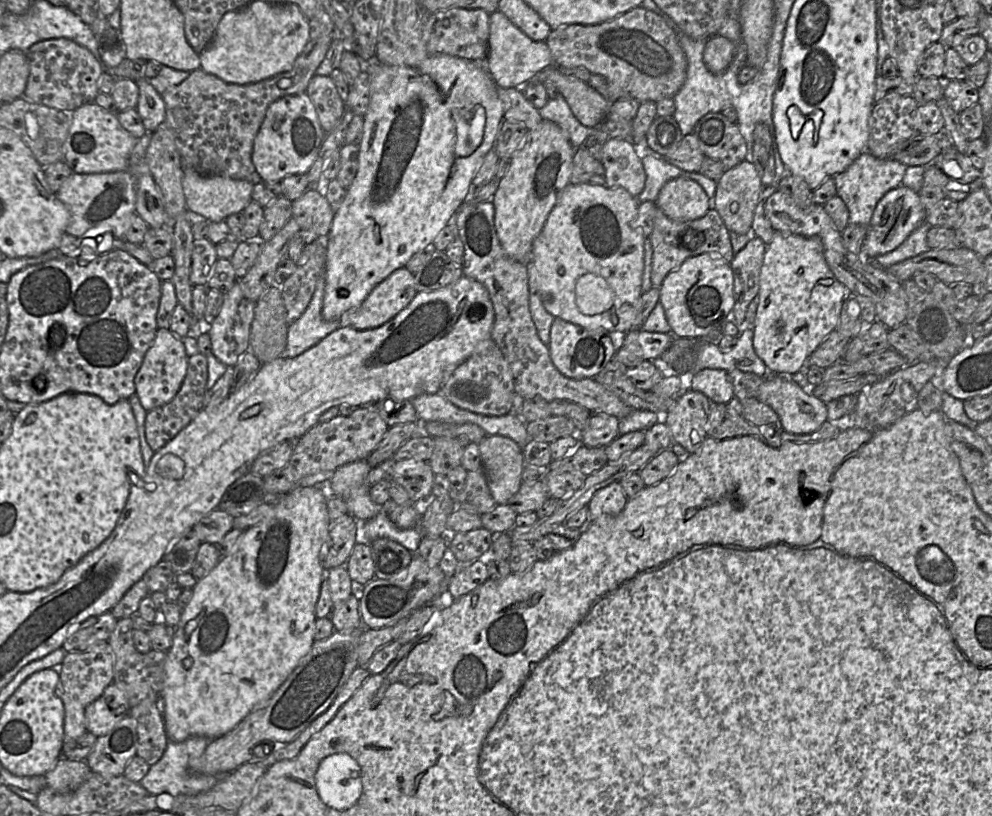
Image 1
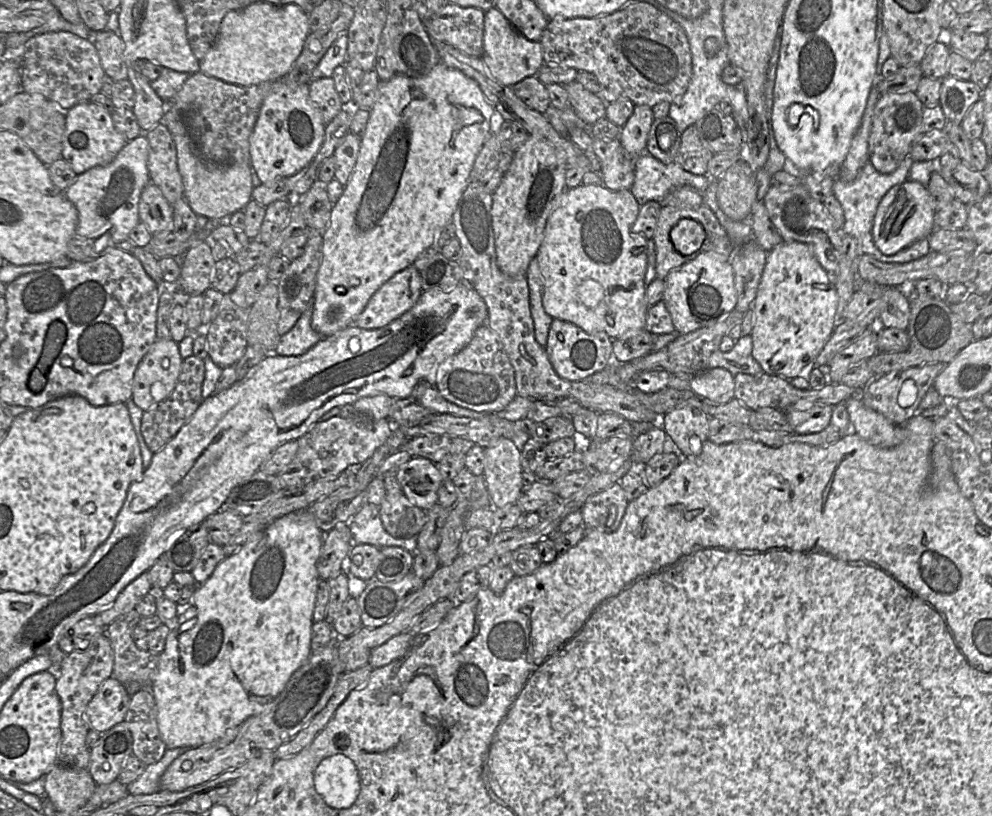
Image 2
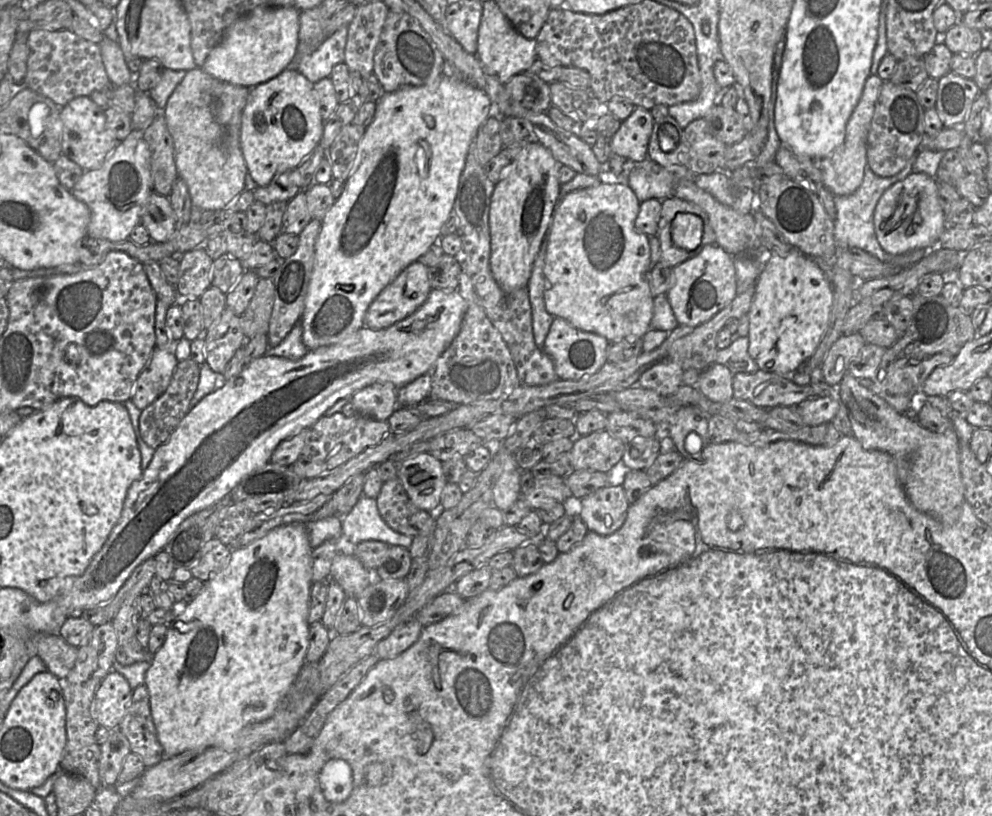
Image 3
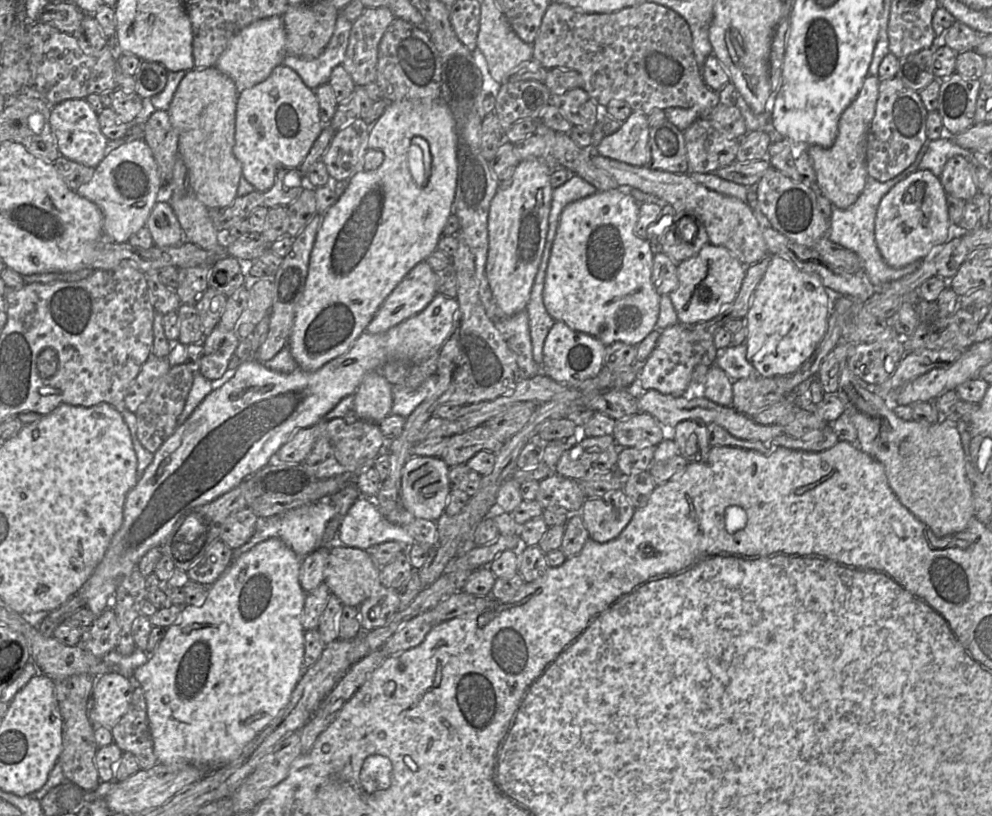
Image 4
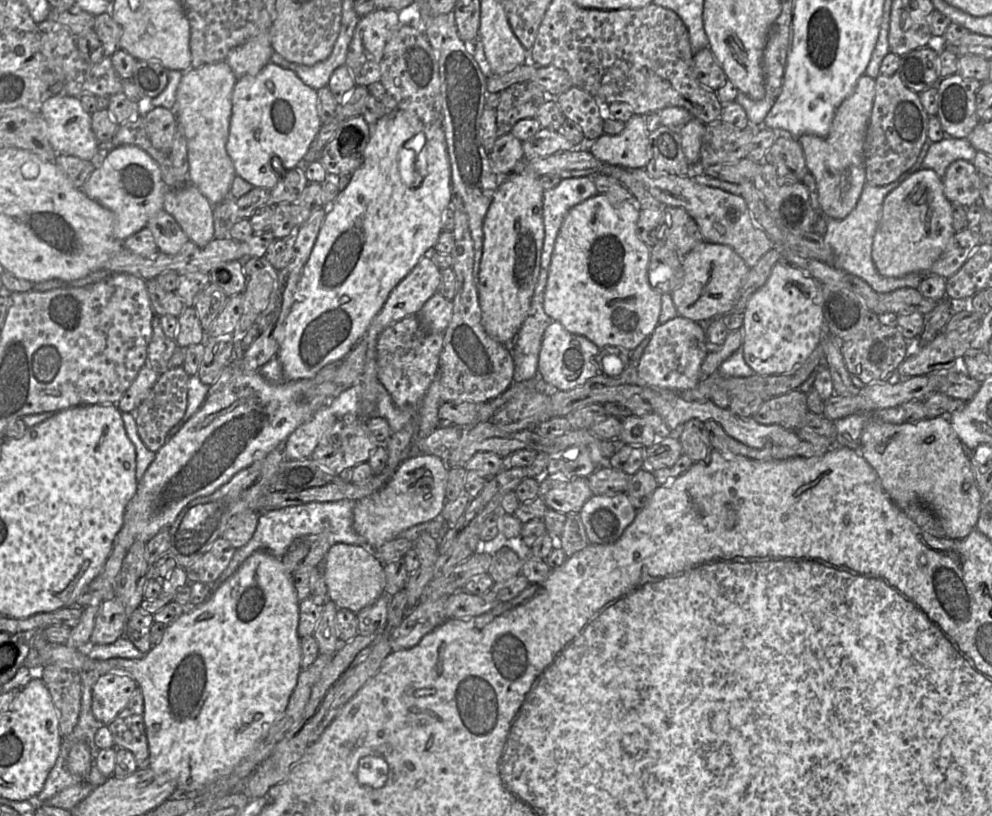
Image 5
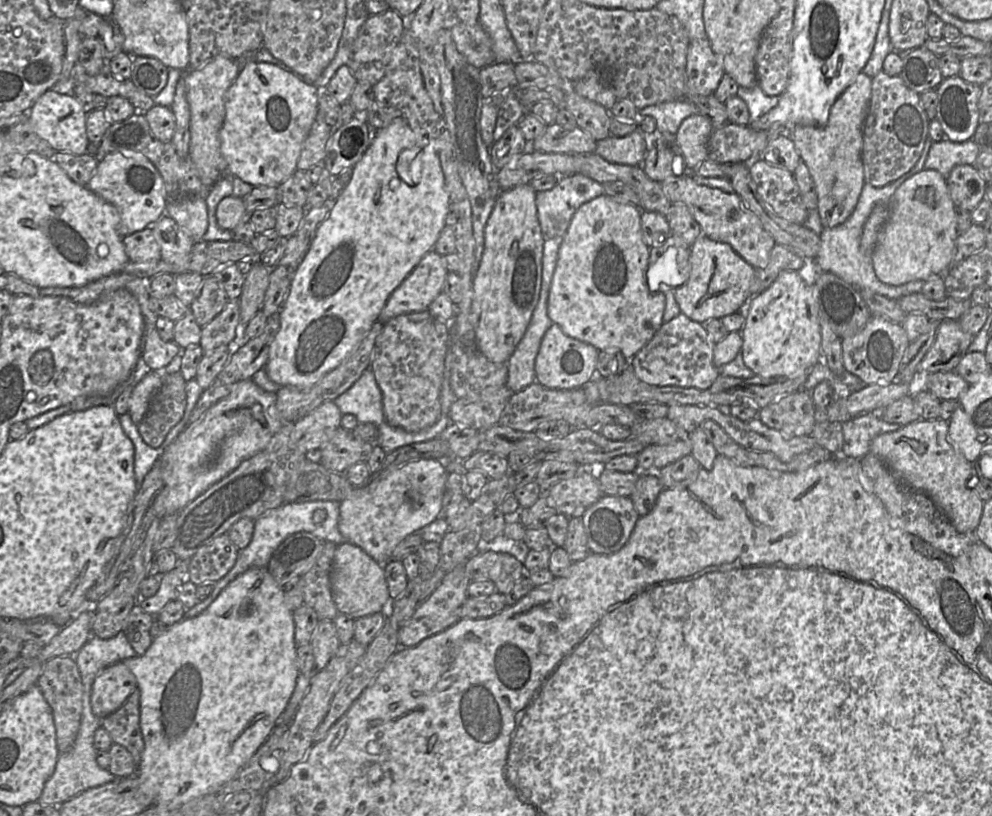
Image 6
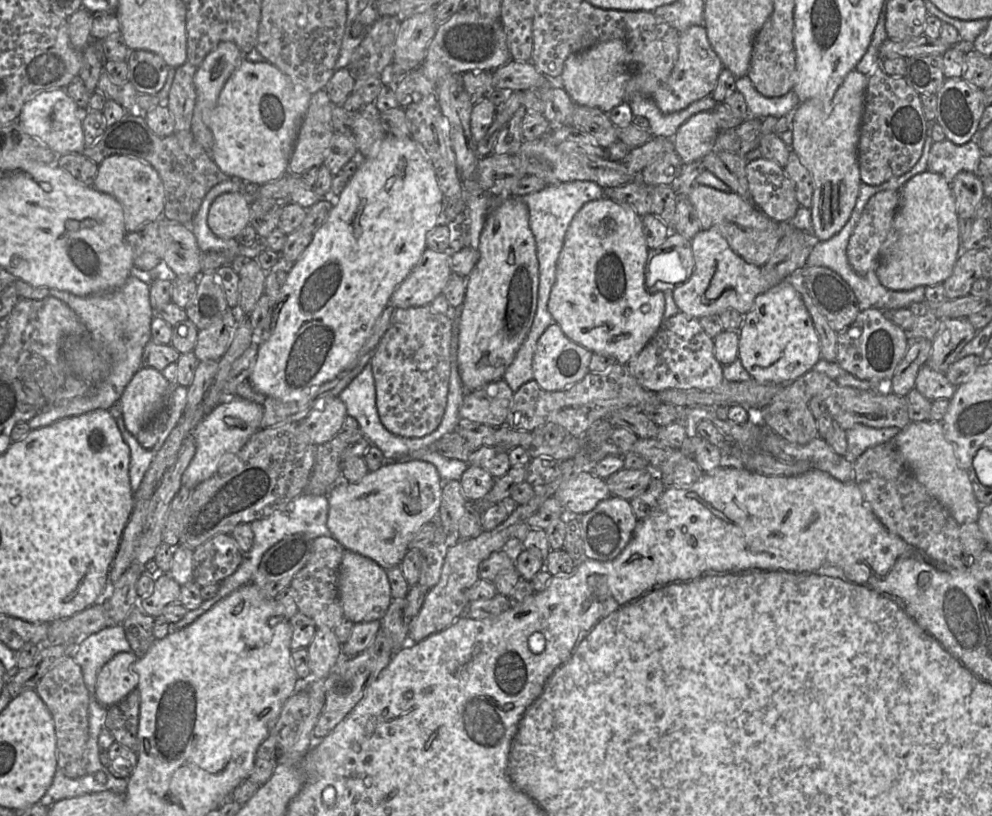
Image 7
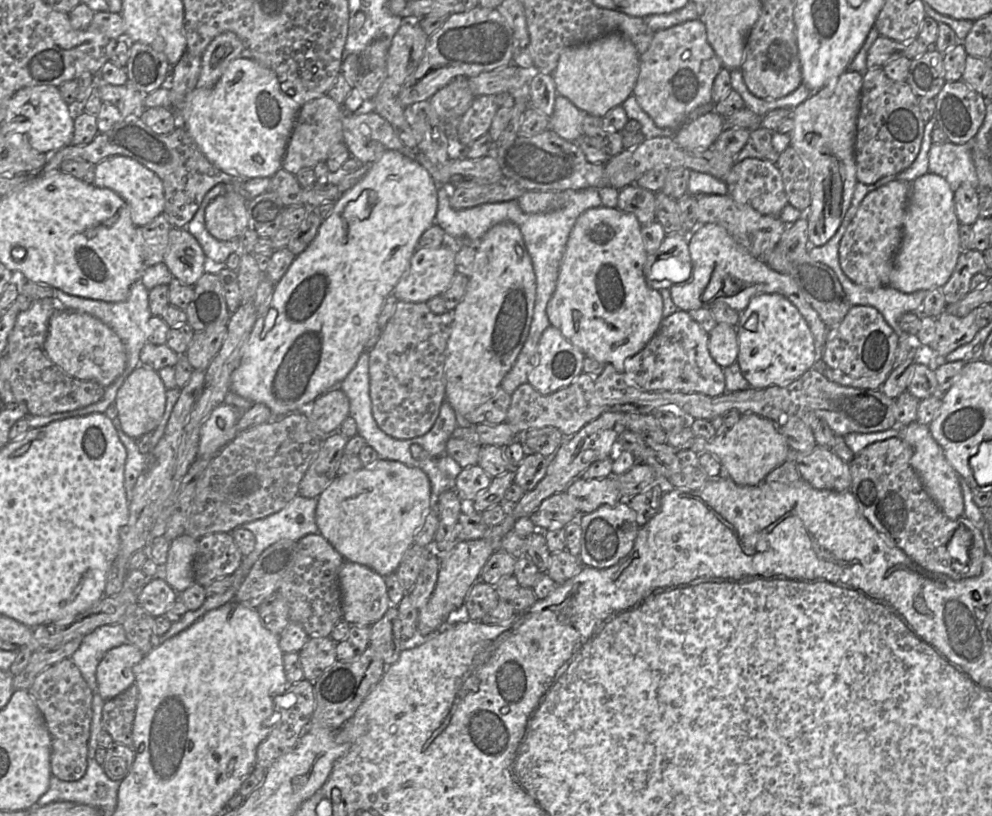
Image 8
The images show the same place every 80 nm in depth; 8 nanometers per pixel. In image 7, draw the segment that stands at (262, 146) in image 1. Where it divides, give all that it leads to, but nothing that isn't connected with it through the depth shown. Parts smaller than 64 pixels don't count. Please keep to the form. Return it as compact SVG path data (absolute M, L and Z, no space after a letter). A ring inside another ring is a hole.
M243 59L240 66L225 83L219 94L217 104L211 112L211 116L209 118L209 128L211 129L214 138L214 144L210 151L211 158L222 172L233 178L242 179L245 182L253 182L258 185L263 185L267 182L279 179L288 173L289 160L297 140L300 125L306 115L311 97L312 94L309 91L299 84L294 84L287 75L269 62L252 62L247 59Z

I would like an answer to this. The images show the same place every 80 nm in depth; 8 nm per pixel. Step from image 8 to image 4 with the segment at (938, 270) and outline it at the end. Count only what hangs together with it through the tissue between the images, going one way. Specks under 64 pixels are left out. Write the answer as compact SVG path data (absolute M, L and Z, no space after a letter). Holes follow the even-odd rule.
M916 170L892 187L881 199L875 219L875 240L884 261L900 268L925 258L953 234L947 193L930 170Z

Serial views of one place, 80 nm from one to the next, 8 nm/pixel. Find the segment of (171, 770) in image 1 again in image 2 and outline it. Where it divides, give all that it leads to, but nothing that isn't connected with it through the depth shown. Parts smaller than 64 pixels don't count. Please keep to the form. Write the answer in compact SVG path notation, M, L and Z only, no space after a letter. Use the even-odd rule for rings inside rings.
M189 748L166 749L163 757L155 764L146 766L143 774L127 785L131 795L154 794L161 790L160 779L170 764Z

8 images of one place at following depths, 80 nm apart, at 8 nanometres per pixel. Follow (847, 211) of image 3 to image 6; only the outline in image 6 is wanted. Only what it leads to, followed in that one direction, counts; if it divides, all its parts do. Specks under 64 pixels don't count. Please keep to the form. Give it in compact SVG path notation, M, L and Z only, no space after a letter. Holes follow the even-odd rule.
M928 136L922 154L917 163L910 169L909 172L897 180L883 187L874 187L869 183L864 183L858 202L850 217L836 227L825 228L820 234L821 247L817 257L813 261L813 266L809 267L809 271L831 272L858 290L869 289L874 293L885 296L892 300L898 300L902 296L921 292L924 283L922 280L914 280L898 286L888 285L881 282L874 272L872 255L864 254L861 251L860 240L863 226L873 207L878 203L888 204L892 195L902 183L924 169L924 163L926 162L932 143L933 140L930 136Z

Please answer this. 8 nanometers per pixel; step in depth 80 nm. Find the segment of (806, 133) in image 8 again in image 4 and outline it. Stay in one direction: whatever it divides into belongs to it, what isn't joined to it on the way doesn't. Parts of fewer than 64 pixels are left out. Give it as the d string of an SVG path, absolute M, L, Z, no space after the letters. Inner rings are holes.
M867 76L851 104L841 114L838 123L838 134L833 146L824 148L819 145L807 147L816 182L832 206L840 209L850 207L864 189L868 176L866 166L867 136L875 116L879 97L880 78Z

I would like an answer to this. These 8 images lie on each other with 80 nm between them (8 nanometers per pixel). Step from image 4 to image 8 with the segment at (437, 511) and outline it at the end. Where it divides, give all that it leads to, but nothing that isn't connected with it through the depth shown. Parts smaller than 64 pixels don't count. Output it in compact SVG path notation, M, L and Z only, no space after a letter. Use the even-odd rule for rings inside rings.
M378 459L374 464L363 467L346 475L337 476L331 484L317 498L317 507L315 512L315 521L319 533L329 541L335 550L349 562L364 565L383 577L396 573L404 553L414 544L415 533L420 528L424 516L434 506L435 499L431 492L431 486L428 476L419 468L410 467L398 461Z

